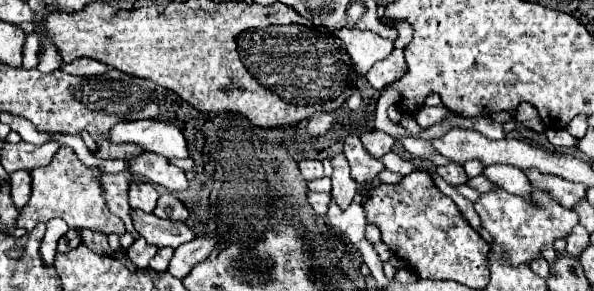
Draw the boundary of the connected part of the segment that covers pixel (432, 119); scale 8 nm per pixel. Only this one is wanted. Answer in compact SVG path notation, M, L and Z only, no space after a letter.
M438 105L438 107L423 106L414 114L414 118L417 123L424 129L440 123L450 111L446 111L444 105Z

